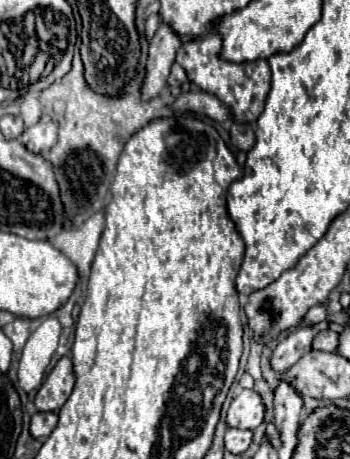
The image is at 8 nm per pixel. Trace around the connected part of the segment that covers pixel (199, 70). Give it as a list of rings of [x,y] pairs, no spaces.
[[[215,31],[203,39],[183,41],[177,51],[177,63],[185,67],[189,81],[199,85],[203,91],[219,97],[231,109],[235,121],[251,123],[261,115],[271,85],[269,67],[253,67],[253,62],[248,65],[221,59],[221,33]]]

